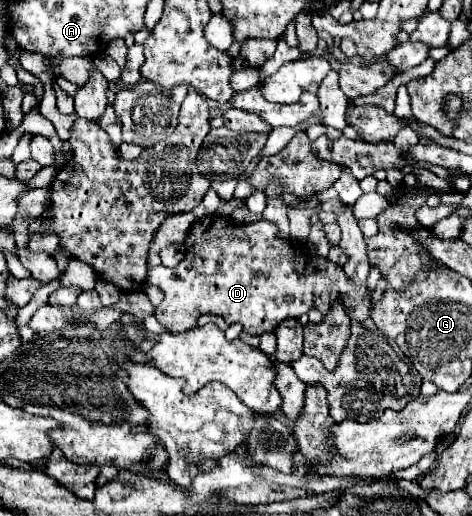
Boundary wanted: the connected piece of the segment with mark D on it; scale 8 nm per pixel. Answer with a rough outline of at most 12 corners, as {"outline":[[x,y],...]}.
{"outline":[[272,222],[190,224],[178,266],[148,270],[156,320],[206,312],[274,332],[340,298],[358,322],[366,286]]}

